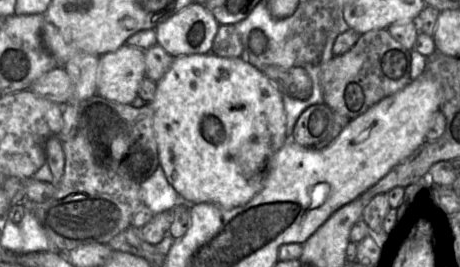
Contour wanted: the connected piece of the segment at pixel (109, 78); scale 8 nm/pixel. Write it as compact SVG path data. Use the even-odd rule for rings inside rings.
M123 45L100 56L97 94L110 101L131 104L145 77L145 50Z

